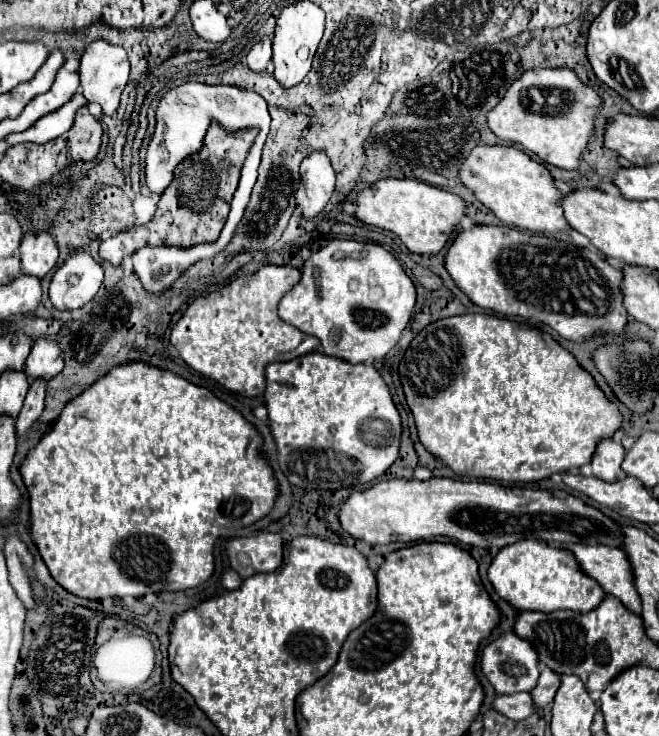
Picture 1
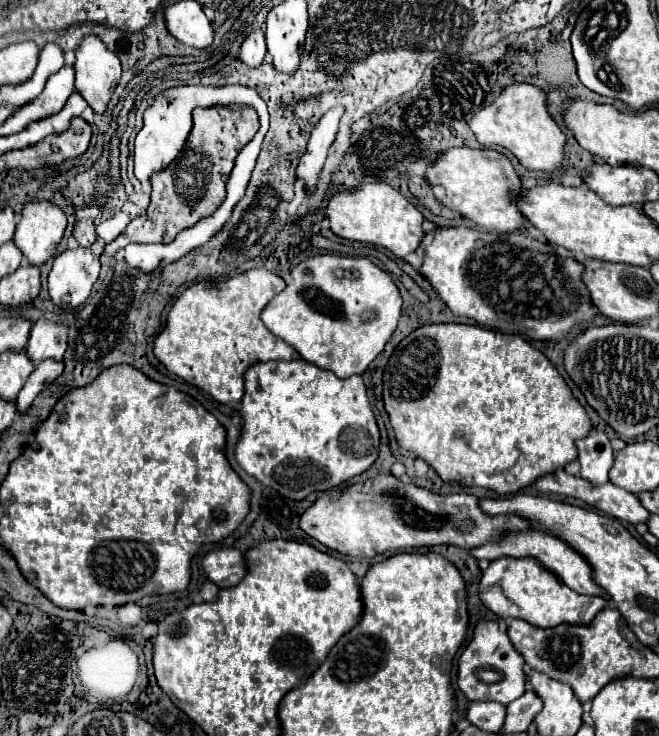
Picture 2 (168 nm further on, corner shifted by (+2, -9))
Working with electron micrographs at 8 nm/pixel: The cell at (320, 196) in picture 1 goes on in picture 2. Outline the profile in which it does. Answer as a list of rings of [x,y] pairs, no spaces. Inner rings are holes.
[[[333,107],[329,109],[317,123],[315,129],[311,131],[309,143],[307,143],[307,151],[303,153],[299,167],[297,167],[297,177],[305,183],[307,189],[313,189],[317,183],[317,177],[321,173],[321,167],[327,159],[327,151],[337,135],[337,125],[339,119],[343,115],[345,107]]]

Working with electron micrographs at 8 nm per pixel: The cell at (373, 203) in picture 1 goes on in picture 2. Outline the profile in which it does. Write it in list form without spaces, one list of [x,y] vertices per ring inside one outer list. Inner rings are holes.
[[[365,183],[353,191],[339,191],[331,195],[325,207],[325,217],[337,237],[379,245],[399,259],[413,253],[425,237],[421,229],[423,215],[387,183]]]

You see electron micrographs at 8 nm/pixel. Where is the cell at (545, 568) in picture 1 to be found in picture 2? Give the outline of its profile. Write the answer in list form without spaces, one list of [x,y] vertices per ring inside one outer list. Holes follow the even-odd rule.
[[[501,557],[491,561],[489,567],[483,571],[479,581],[479,597],[481,601],[499,617],[515,617],[529,621],[541,629],[557,627],[561,623],[589,623],[593,617],[607,607],[603,597],[593,595],[579,595],[567,585],[563,585],[551,571],[547,571],[539,561],[533,557],[525,559],[511,559]]]

